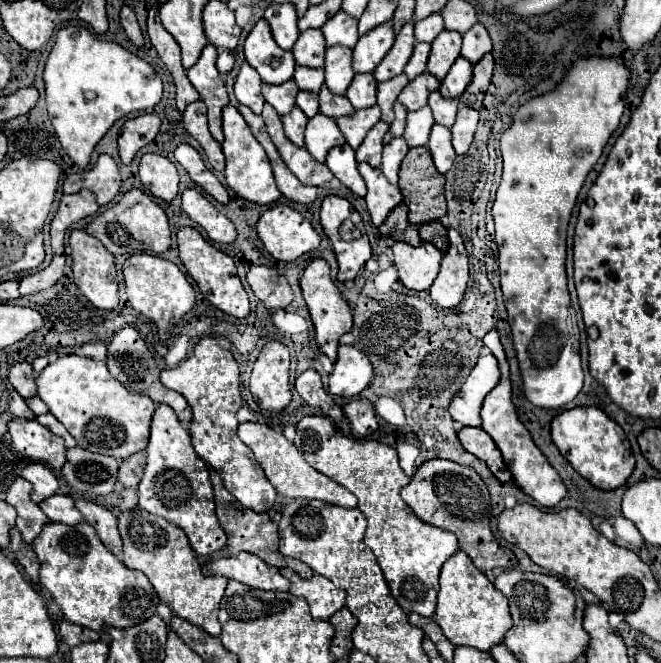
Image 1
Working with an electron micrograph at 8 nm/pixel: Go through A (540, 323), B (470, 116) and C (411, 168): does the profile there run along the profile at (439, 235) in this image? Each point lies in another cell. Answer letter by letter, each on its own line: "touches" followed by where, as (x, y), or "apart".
A: apart
B: apart
C: touches (429, 221)

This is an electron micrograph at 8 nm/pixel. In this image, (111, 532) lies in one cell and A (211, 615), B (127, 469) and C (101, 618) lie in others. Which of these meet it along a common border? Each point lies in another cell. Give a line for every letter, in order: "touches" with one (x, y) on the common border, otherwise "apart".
A: touches (120, 537)
B: apart
C: touches (101, 540)

